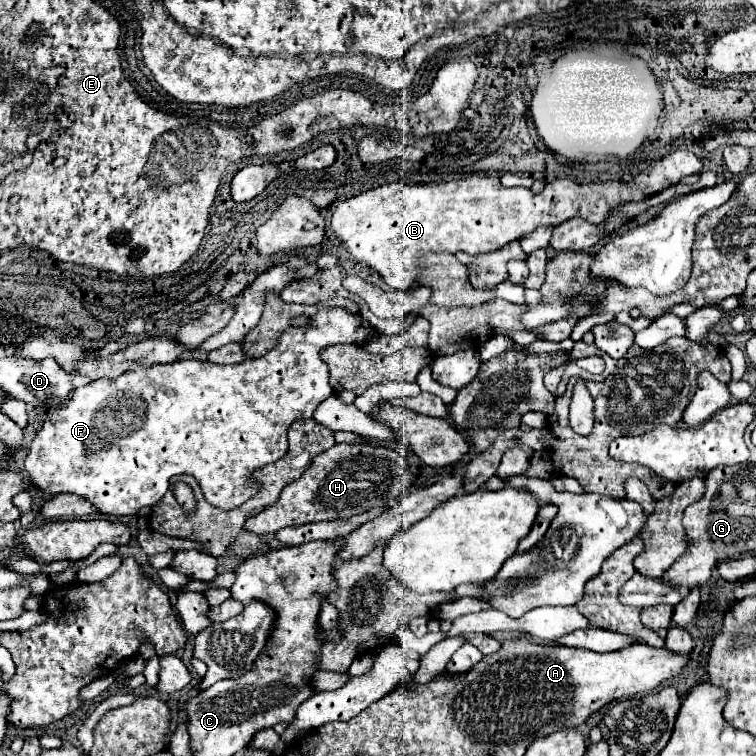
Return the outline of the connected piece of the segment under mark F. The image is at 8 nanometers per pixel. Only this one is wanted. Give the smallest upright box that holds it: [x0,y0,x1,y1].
[25,307,377,515]

